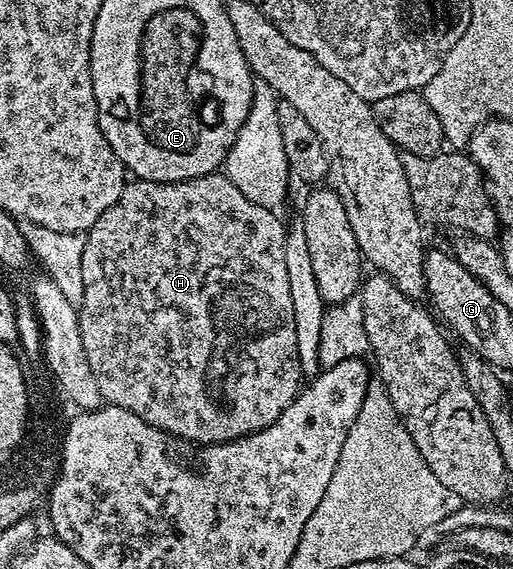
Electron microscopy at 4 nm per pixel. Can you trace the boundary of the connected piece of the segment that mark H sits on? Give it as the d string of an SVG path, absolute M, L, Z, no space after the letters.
M223 173L182 179L180 183L135 179L124 186L121 197L117 197L117 201L109 205L109 209L105 209L105 213L101 213L101 217L97 217L95 224L85 232L85 249L81 260L84 296L77 306L85 357L104 400L110 406L129 409L129 413L137 413L137 417L158 431L166 431L176 440L192 439L198 445L228 443L252 435L273 425L273 421L285 413L301 390L301 374L293 300L285 265L285 223L279 218L276 212L249 201L249 197L245 197L245 193L241 193L241 189L237 189L237 185L233 185L233 181Z

